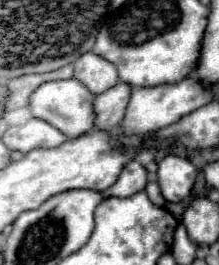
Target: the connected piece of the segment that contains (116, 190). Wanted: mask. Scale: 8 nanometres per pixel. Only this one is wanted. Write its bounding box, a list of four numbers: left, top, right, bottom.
[102,161,146,197]

